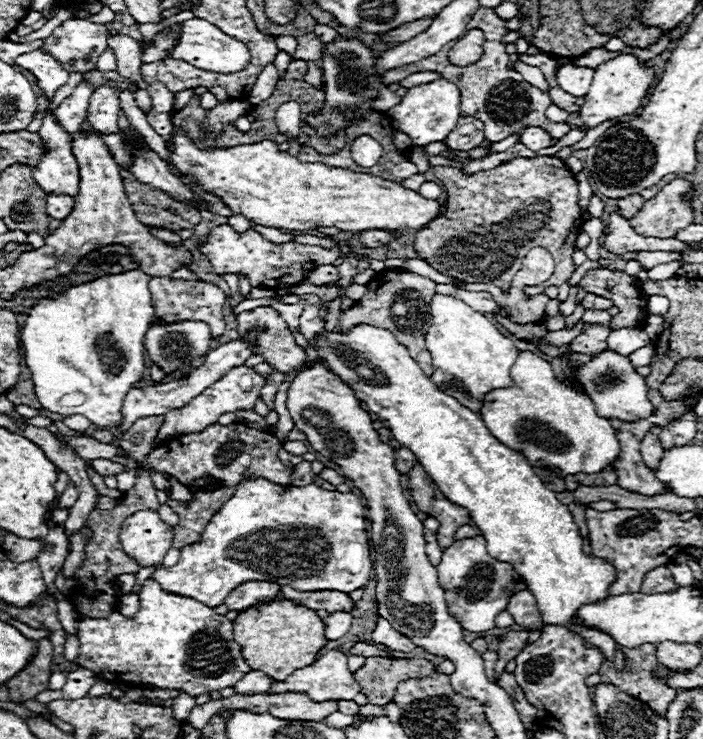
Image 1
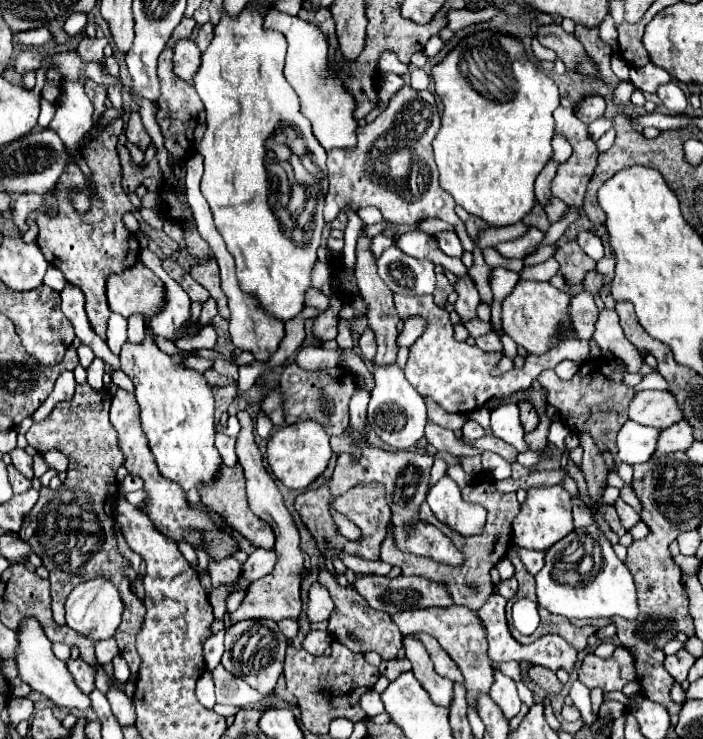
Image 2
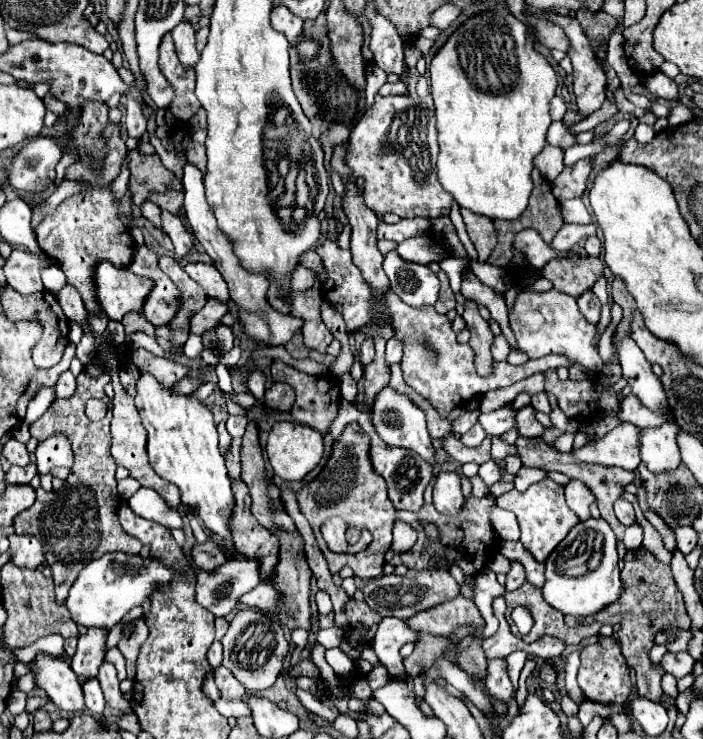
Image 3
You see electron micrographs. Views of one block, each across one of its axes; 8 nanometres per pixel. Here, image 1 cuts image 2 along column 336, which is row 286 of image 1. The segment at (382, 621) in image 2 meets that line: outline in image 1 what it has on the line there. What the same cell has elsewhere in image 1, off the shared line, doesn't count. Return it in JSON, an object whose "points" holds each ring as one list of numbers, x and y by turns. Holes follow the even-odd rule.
{"points":[[606,268,590,270,582,278,580,286,586,292,604,296,614,302,614,306,620,308,620,314,614,316,610,326,614,330,618,328,638,328,646,322,648,318,648,296,642,292,638,282,624,274,624,272,614,272]]}

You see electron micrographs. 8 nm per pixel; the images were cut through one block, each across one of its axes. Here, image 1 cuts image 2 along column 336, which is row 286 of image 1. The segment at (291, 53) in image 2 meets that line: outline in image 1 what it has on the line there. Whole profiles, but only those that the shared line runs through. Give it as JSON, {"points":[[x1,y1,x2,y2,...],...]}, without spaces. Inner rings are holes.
{"points":[[128,270,124,274,104,276,92,284,80,284,56,300,42,298,28,314,22,328,24,360,32,372,34,390,44,410,70,416,82,414,92,424,106,428,118,426,122,422,122,402,128,388,142,378,144,372,144,334,154,316,148,290,150,276,142,270],[82,392,78,402,64,402,68,394]]}

